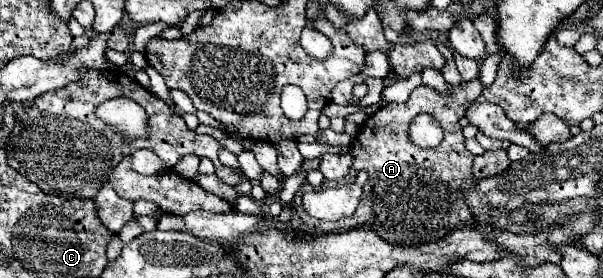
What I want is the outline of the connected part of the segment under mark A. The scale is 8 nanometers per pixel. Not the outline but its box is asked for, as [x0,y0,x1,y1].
[294,78,482,244]

